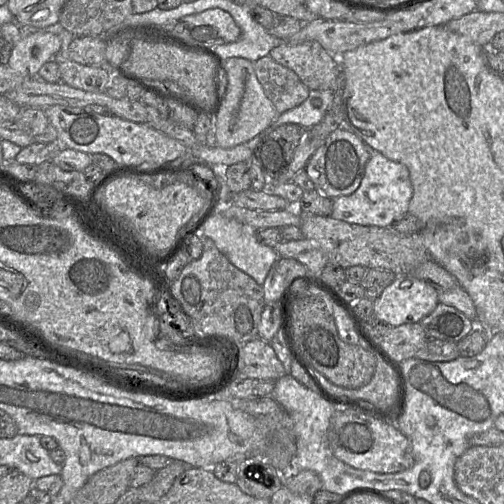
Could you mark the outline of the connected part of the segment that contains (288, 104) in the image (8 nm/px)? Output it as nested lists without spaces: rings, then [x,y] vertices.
[[[270,56],[255,61],[254,70],[265,95],[279,115],[300,105],[310,93],[295,72],[275,62]]]

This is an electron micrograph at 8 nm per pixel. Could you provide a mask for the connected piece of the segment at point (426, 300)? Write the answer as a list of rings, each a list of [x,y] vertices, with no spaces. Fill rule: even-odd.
[[[410,273],[397,274],[395,280],[373,301],[373,315],[390,327],[420,322],[439,303],[439,292]]]

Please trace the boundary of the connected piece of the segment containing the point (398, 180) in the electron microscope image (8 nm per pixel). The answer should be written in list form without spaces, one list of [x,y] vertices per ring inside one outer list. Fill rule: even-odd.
[[[369,148],[369,160],[365,166],[363,179],[358,189],[347,196],[333,199],[330,217],[351,224],[390,227],[392,223],[408,213],[413,195],[408,168]]]

